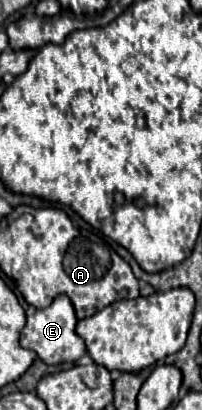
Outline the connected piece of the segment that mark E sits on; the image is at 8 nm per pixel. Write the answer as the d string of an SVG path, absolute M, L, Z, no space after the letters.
M61 294L57 296L51 306L37 310L33 316L27 318L25 328L21 330L21 346L33 350L45 364L61 364L61 362L75 362L85 354L85 342L75 334L77 316L73 310L71 300Z

